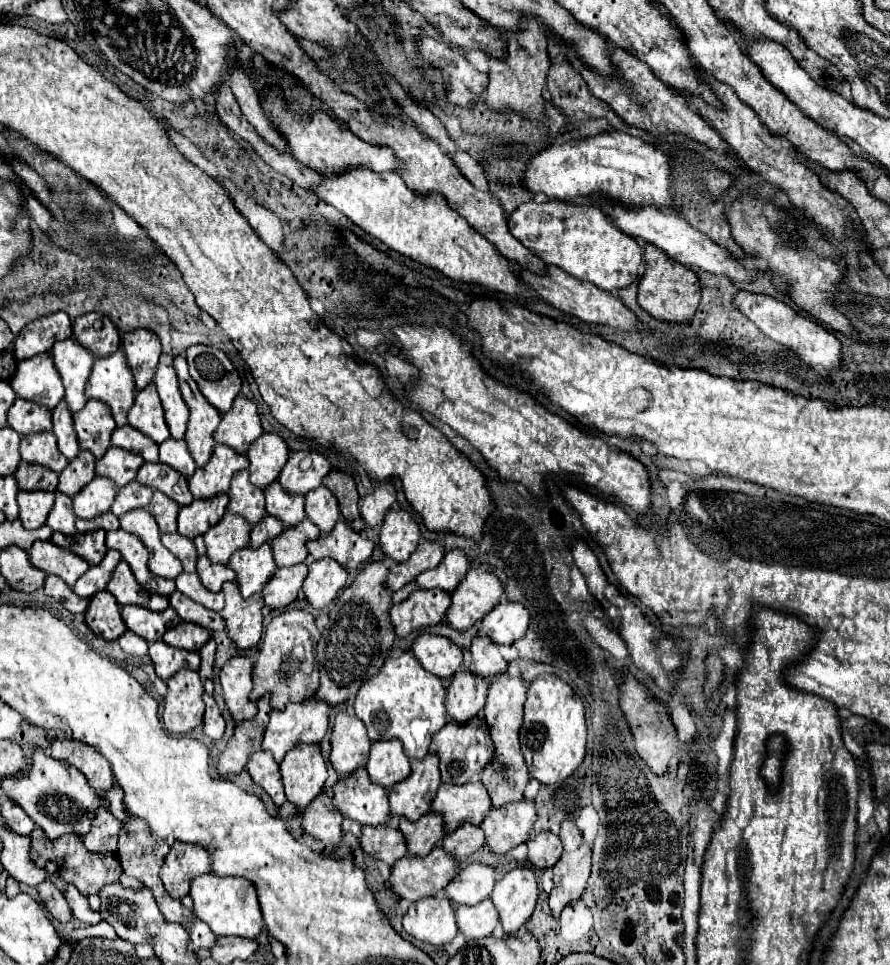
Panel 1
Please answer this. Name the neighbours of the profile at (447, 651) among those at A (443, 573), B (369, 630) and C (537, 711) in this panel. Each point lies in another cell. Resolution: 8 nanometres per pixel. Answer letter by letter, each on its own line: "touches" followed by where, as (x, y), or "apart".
A: apart
B: apart
C: apart

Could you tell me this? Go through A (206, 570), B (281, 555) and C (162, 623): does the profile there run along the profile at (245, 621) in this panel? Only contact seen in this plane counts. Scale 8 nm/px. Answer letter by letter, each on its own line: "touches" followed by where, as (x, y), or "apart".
A: touches (226, 581)
B: apart
C: apart

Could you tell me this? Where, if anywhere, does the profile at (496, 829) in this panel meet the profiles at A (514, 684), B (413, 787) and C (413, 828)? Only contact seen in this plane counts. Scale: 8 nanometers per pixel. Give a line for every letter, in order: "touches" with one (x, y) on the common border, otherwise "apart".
A: touches (507, 804)
B: apart
C: apart

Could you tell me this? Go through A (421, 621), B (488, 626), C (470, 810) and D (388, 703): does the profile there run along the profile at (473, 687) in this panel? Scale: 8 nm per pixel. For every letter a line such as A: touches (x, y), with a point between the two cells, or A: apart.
A: apart
B: apart
C: apart
D: touches (446, 706)

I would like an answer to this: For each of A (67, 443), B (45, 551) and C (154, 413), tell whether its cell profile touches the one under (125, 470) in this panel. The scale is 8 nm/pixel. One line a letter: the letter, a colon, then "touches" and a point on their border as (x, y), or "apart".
A: apart
B: apart
C: apart

